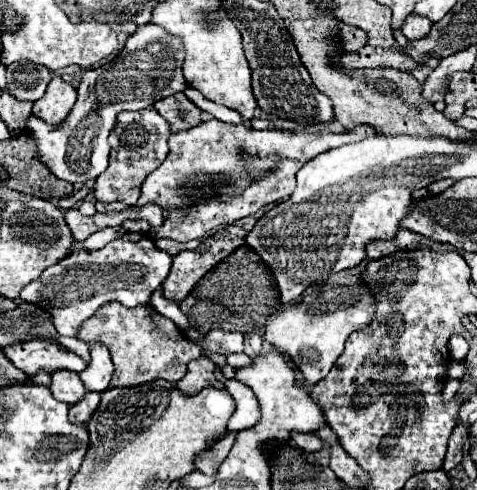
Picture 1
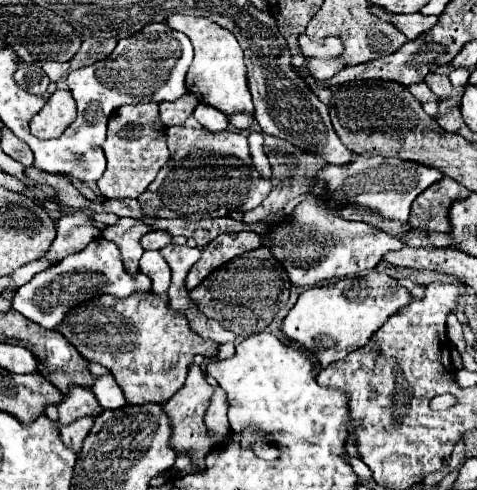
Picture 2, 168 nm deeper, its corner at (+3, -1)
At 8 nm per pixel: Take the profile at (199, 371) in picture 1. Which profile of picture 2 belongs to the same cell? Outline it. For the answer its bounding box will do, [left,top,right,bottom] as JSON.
[162,364,214,472]

